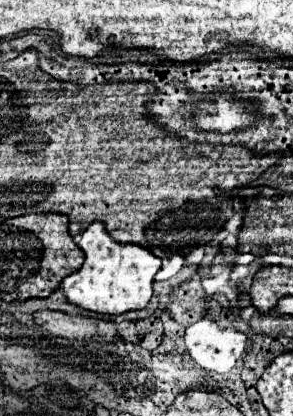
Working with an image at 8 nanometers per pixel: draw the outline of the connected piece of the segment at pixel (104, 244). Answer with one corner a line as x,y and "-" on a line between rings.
102,221
88,225
78,239
78,247
84,251
84,265
60,283
60,289
70,303
102,315
120,315
148,305
152,297
152,281
160,269
160,259
156,255
140,245
114,241
106,235

